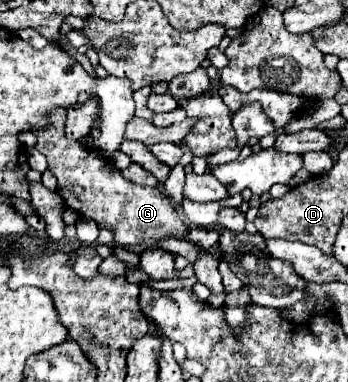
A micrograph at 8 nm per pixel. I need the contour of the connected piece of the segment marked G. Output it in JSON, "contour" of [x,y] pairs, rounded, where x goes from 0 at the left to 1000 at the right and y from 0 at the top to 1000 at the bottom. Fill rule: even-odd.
{"contour":[[[190,285],[155,291],[144,301],[144,327],[126,343],[103,343],[103,390],[138,416],[138,442],[167,469],[161,500],[178,510],[201,547],[213,547],[236,568],[270,573],[282,594],[322,599],[328,626],[345,647],[402,641],[425,626],[466,620],[534,626],[534,610],[546,605],[540,584],[517,568],[517,558],[500,547],[500,531],[460,495],[408,490],[362,474],[351,453],[276,395],[230,380],[224,369],[190,364],[184,322]]]}

